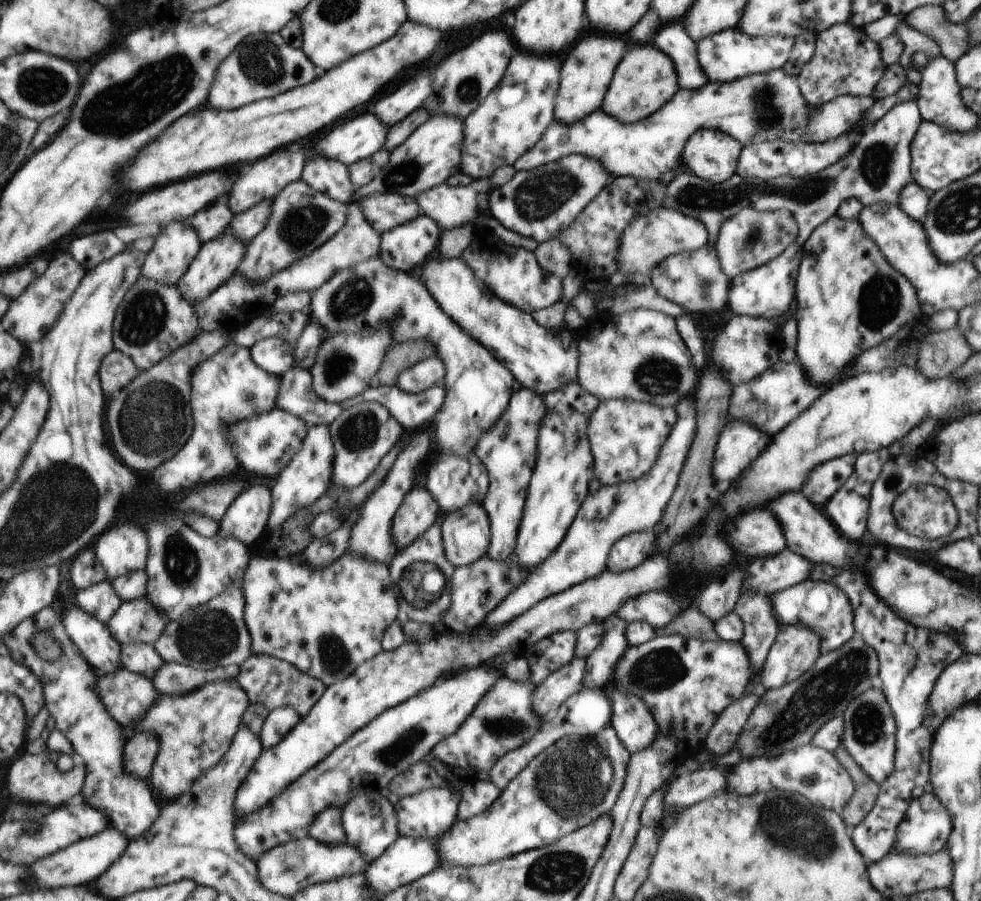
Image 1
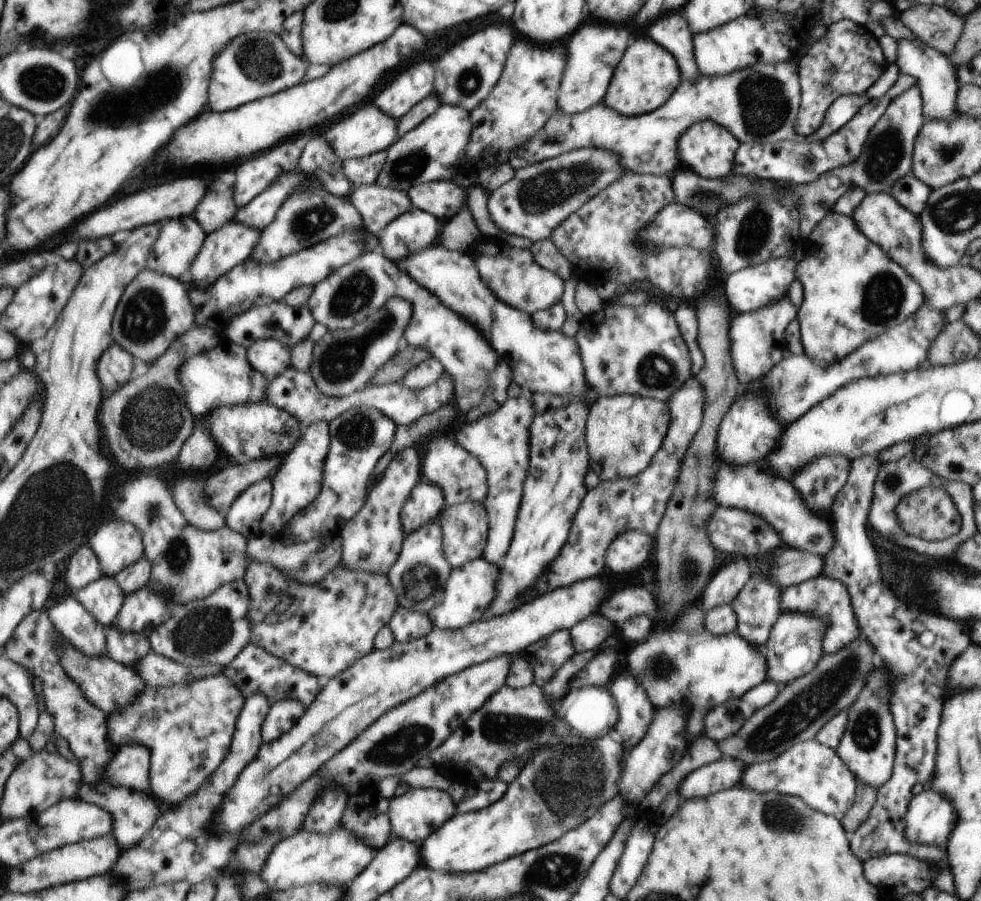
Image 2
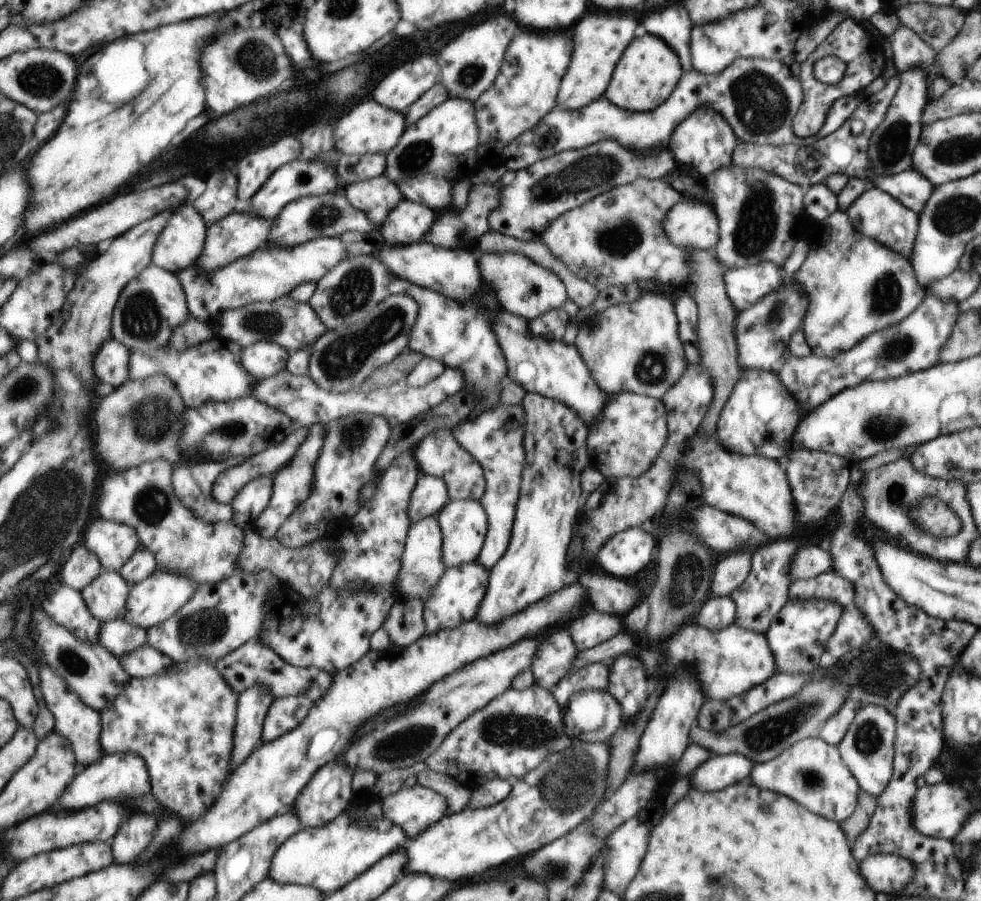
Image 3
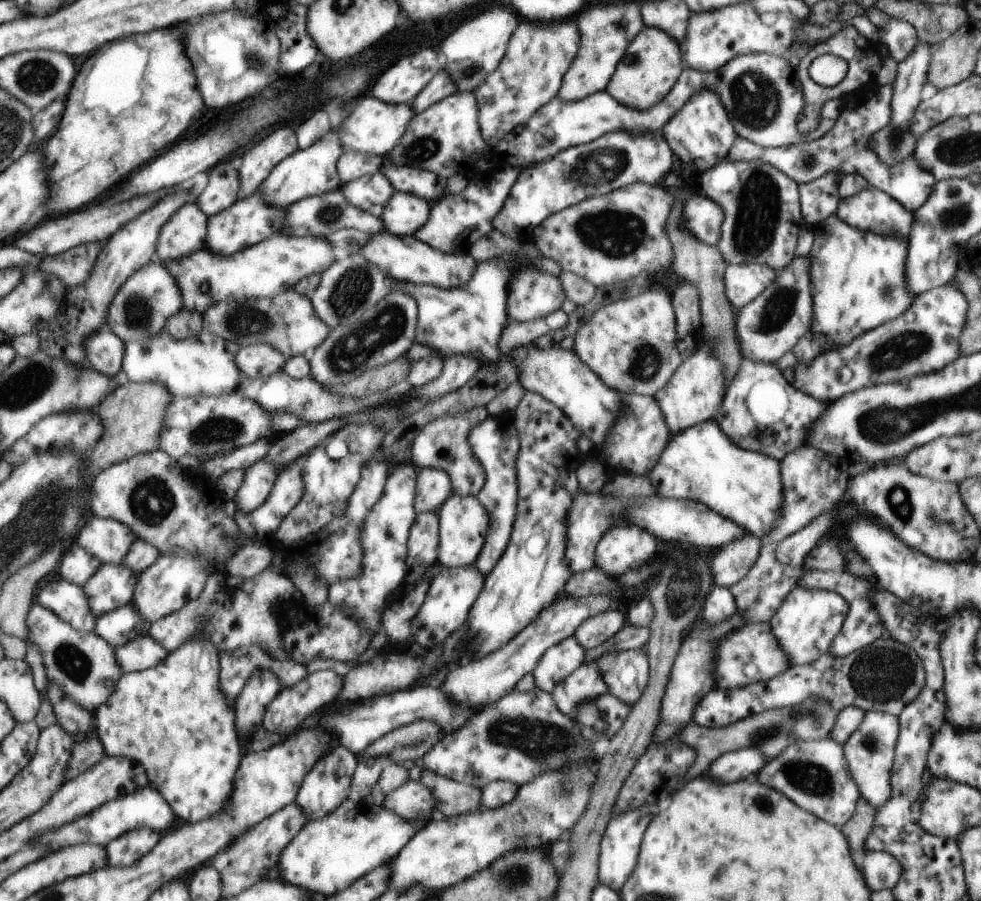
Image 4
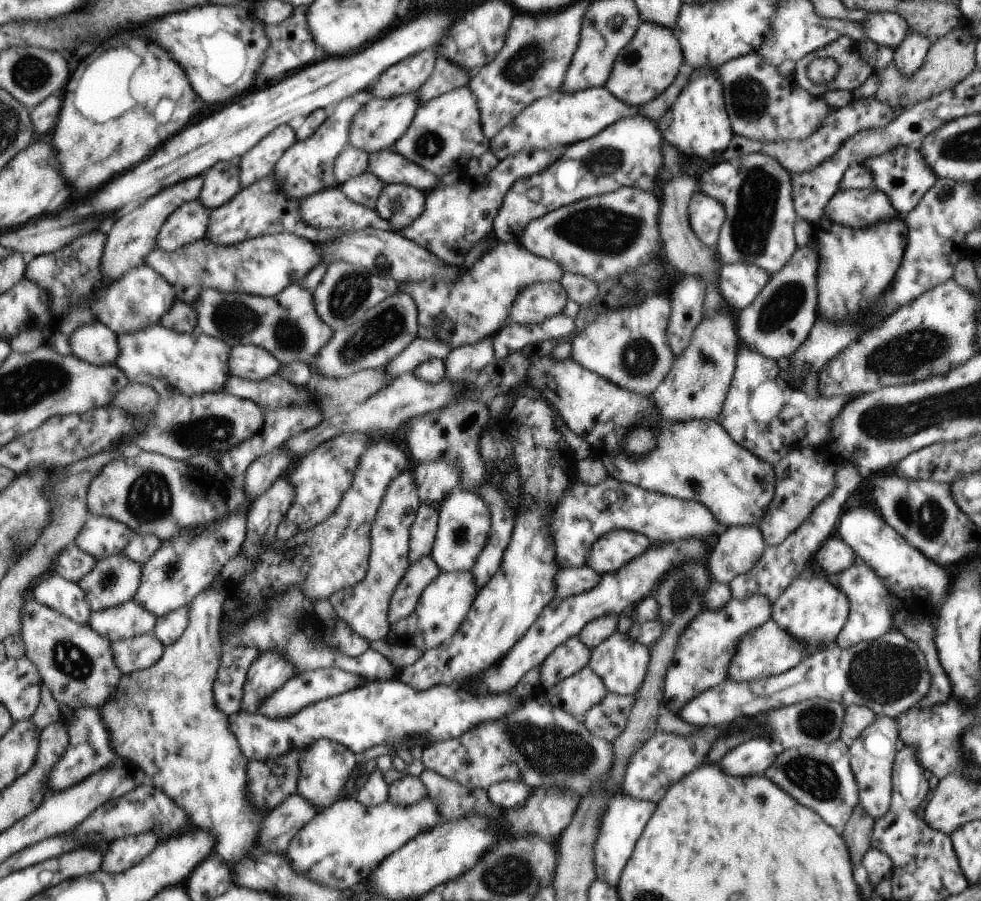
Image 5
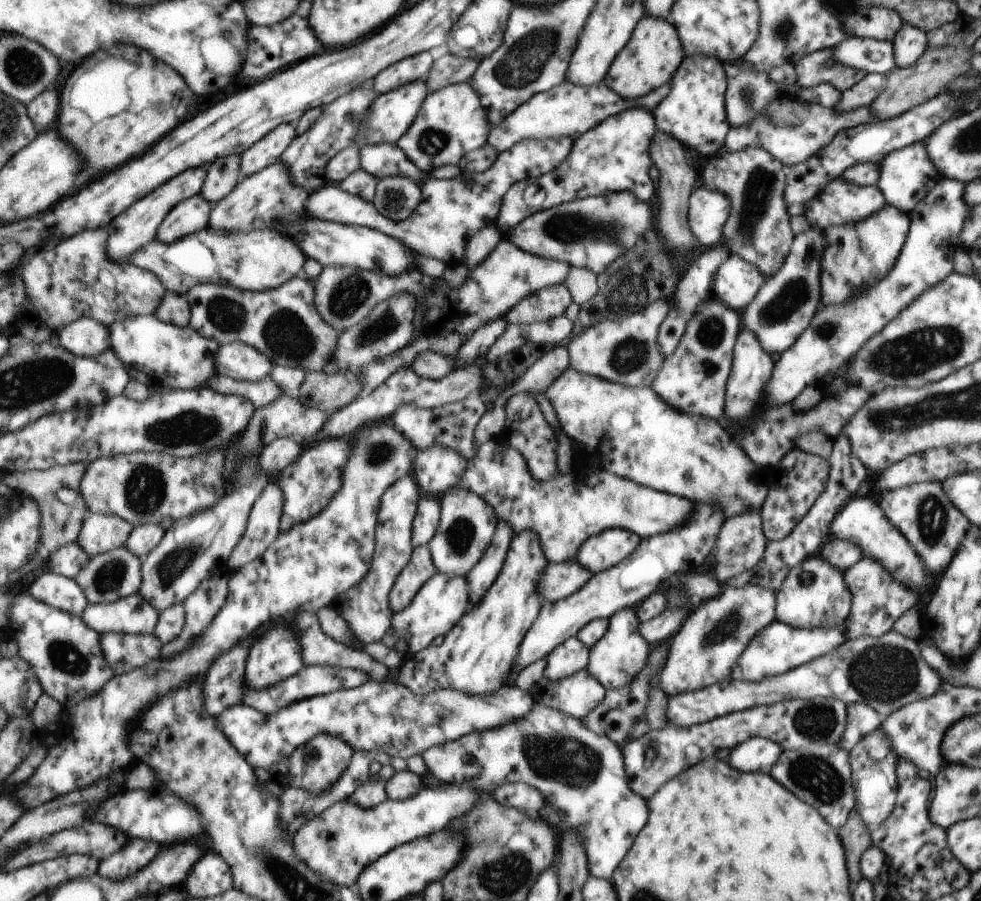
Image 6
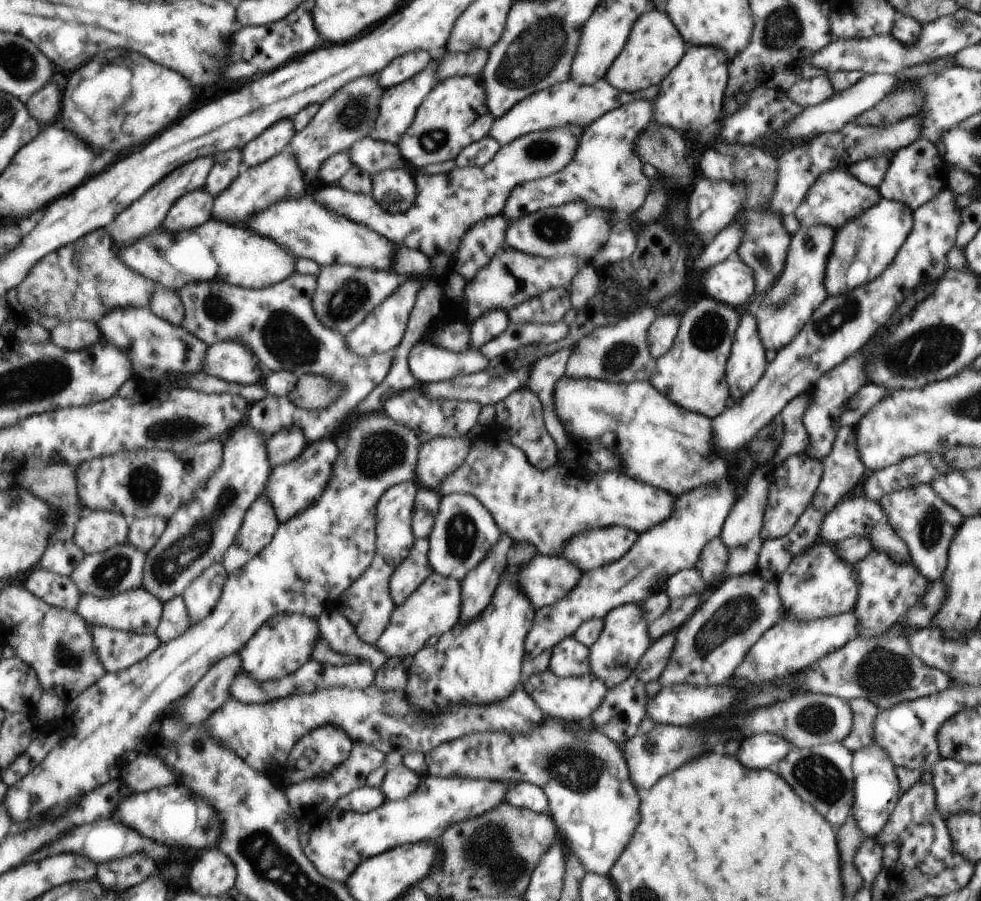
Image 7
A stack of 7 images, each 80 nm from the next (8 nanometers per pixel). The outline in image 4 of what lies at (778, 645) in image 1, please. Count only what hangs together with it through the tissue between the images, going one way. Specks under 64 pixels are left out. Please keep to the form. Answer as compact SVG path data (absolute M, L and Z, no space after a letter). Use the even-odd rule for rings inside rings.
M795 586L783 600L782 606L777 608L773 617L768 621L768 626L773 630L784 654L788 655L789 666L797 667L810 664L824 653L828 653L847 615L848 604L840 595L832 591Z

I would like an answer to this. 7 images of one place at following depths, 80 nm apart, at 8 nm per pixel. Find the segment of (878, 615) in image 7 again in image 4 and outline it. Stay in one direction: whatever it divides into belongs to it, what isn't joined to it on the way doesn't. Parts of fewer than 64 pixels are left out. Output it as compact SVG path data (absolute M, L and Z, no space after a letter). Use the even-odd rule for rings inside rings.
M846 570L842 572L803 571L796 586L819 591L832 591L834 594L840 595L848 604L848 615L844 619L840 633L836 635L835 640L831 643L831 648L827 654L848 657L850 653L872 645L874 641L885 635L881 622L872 608L868 583L864 579L857 579L848 574Z

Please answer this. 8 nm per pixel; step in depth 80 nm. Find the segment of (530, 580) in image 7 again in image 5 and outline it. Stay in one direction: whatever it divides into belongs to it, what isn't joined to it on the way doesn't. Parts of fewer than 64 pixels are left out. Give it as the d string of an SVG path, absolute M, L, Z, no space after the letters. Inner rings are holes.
M560 567L554 579L556 597L564 599L587 592L599 582L600 578L597 571L591 567L563 568L563 570Z

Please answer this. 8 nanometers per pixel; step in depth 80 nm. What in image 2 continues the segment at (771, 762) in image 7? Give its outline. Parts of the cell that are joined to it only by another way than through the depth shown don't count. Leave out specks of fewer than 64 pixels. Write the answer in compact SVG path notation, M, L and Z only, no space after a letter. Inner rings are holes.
M722 757L687 774L679 784L679 794L683 798L697 798L697 796L701 798L701 796L707 796L709 792L719 792L735 786L739 776L744 776L744 765L743 768L739 768L741 764L735 764L735 762L737 759Z

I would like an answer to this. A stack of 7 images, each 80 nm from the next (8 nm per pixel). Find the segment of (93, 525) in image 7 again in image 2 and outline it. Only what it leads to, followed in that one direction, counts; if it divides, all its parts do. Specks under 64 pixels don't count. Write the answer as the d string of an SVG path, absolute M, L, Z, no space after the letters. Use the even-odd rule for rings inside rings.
M106 519L87 544L100 559L106 576L116 577L146 557L144 536L131 522L120 519Z

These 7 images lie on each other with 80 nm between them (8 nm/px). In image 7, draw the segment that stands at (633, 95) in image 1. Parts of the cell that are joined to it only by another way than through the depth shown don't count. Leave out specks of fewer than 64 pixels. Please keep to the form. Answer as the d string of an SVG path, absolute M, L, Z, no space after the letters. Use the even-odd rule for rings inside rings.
M654 8L643 13L633 23L621 52L612 60L604 78L618 91L644 94L647 88L659 86L679 64L686 51L683 48L683 41L680 31L665 12L659 12Z

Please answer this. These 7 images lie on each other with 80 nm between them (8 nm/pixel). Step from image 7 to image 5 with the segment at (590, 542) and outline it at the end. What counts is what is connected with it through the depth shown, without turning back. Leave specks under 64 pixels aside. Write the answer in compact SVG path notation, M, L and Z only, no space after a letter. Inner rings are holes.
M627 529L606 532L591 546L587 556L587 567L597 574L615 573L629 560L641 556L649 548L649 540L643 534Z

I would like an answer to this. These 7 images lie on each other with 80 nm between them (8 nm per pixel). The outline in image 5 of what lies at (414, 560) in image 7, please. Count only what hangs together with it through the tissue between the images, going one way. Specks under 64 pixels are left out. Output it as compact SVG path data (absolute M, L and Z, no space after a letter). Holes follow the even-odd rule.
M430 556L413 562L404 574L405 582L396 586L397 594L393 594L393 610L389 610L390 626L416 610L419 595L441 571Z

